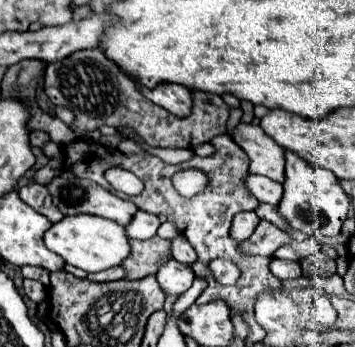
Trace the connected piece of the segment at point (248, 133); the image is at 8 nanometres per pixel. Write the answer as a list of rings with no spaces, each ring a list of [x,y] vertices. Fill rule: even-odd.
[[[240,122],[232,132],[232,140],[248,154],[250,172],[284,182],[284,152],[260,126]]]

